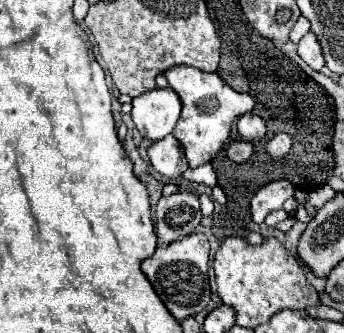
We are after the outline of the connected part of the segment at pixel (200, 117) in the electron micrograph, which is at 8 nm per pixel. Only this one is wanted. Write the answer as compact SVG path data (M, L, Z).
M174 66L174 68L166 70L164 76L168 78L170 88L178 94L178 98L182 102L182 114L180 114L180 120L172 134L182 144L184 156L186 156L190 168L208 164L214 158L218 158L222 152L226 158L230 158L236 164L246 162L252 156L252 152L254 152L252 142L230 140L236 120L256 108L256 100L250 94L232 90L216 72L206 74L196 68L190 68L190 66Z

